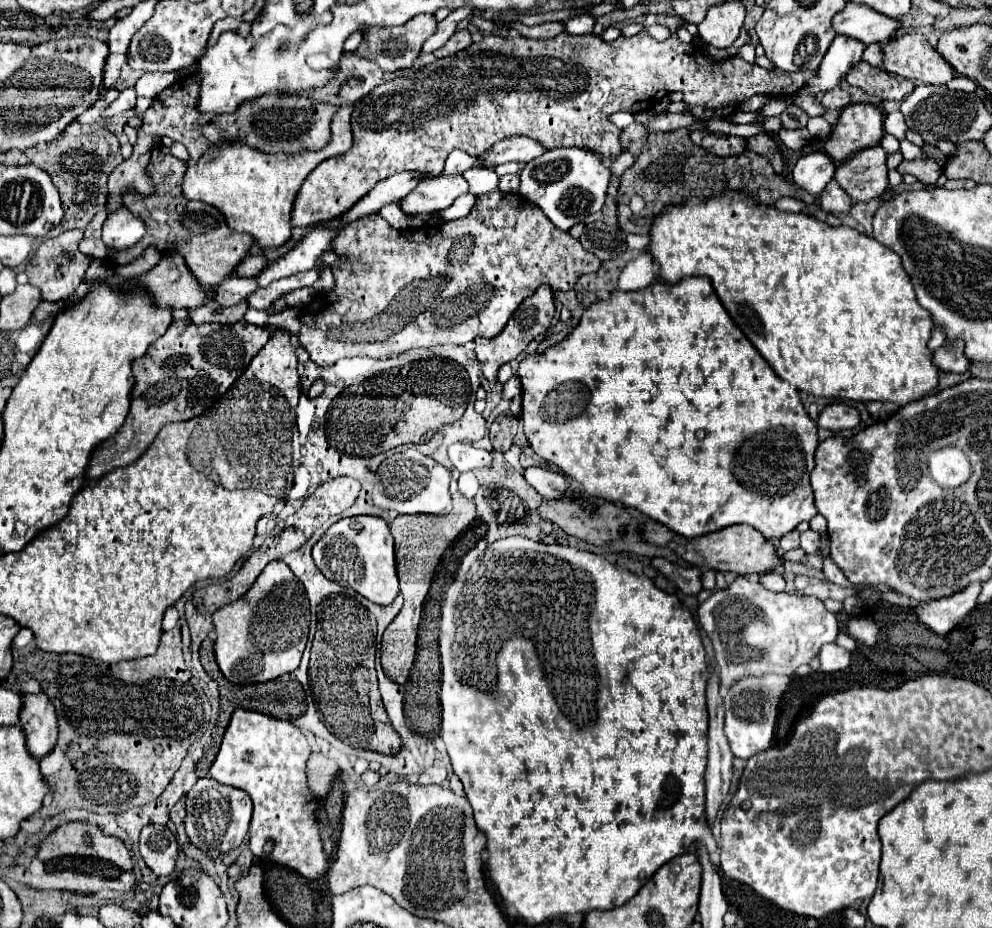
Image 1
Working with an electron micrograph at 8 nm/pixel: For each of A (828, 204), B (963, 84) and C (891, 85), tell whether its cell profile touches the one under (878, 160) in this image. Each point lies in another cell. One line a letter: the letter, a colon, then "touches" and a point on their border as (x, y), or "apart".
A: touches (843, 190)
B: apart
C: apart

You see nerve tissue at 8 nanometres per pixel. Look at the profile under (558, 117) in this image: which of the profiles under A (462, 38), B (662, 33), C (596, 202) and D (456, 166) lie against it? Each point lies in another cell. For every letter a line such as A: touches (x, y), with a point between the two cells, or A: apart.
A: touches (457, 51)
B: touches (658, 39)
C: touches (581, 147)
D: touches (452, 151)

